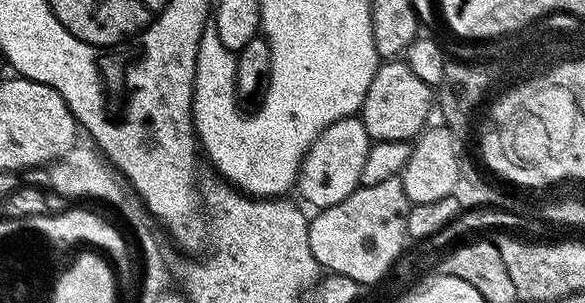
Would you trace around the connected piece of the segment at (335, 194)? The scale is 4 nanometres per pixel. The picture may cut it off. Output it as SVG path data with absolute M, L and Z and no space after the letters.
M359 116L342 118L326 126L317 140L313 140L309 152L303 158L297 183L300 194L298 197L308 207L315 206L319 210L341 204L341 200L348 198L361 185L361 168L365 168L372 141L362 117Z

